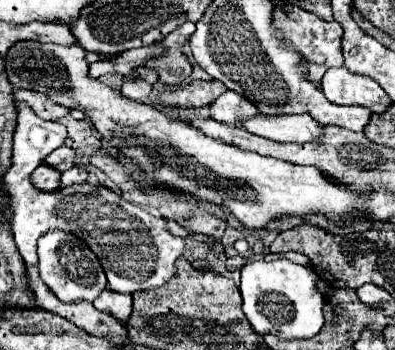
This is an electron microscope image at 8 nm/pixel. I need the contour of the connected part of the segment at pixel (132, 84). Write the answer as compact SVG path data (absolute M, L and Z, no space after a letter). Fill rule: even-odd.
M136 79L136 81L124 81L122 83L122 93L126 93L126 95L130 95L132 99L138 99L138 101L144 101L148 95L150 95L150 91L154 89L154 85L150 85L148 81L142 81L142 79Z

